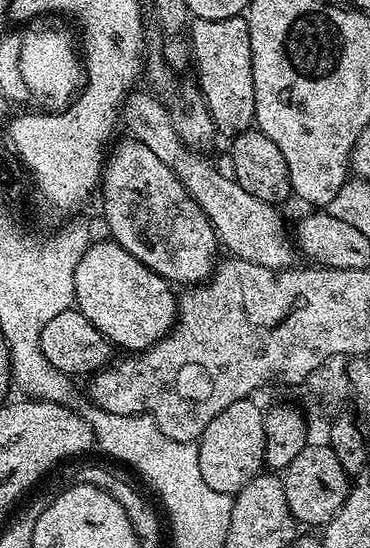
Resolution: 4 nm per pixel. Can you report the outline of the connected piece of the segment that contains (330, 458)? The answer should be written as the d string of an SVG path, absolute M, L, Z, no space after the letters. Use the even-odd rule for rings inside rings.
M308 442L301 453L281 472L285 485L285 501L289 501L289 509L293 513L296 524L308 523L308 528L319 529L327 524L343 507L349 490L349 476L341 469L341 461L337 461L337 453L326 442Z

